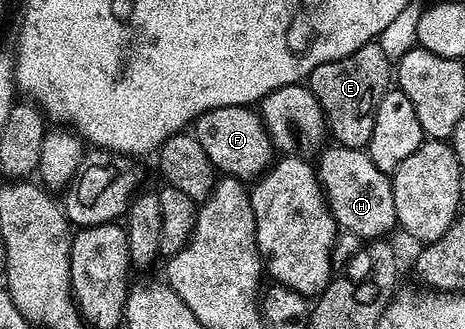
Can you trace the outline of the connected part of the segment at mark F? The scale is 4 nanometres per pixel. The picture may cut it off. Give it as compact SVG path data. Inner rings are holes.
M250 105L212 109L194 120L192 133L200 141L204 153L208 153L215 169L226 177L243 181L257 180L276 158L276 148L266 131L262 116Z

